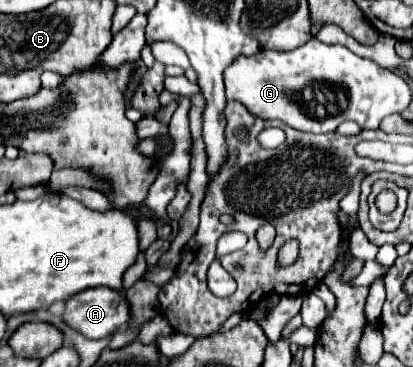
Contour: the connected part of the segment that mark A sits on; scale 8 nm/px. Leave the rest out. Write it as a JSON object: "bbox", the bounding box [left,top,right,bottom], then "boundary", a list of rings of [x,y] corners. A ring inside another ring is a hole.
{"bbox":[65,287,129,339],"boundary":[[[93,287],[91,291],[81,291],[65,301],[65,323],[89,339],[103,339],[123,329],[129,321],[129,301],[123,291],[111,291],[109,287]]]}

